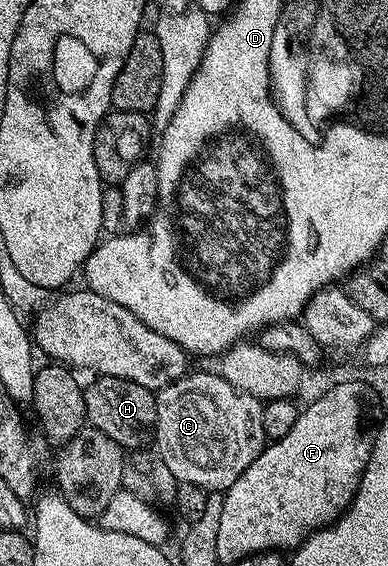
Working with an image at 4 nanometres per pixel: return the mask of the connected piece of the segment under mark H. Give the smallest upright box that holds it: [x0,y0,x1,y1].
[84,375,157,449]

